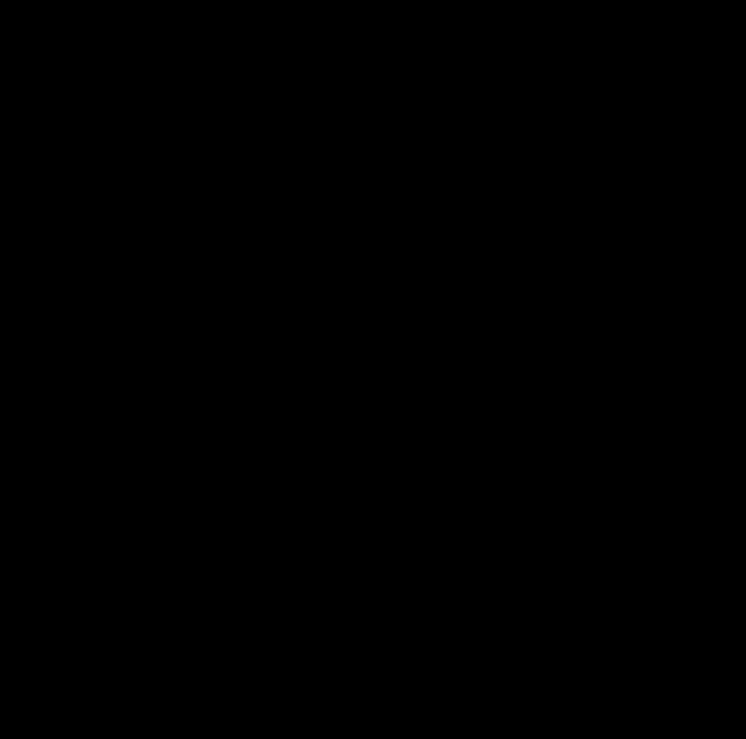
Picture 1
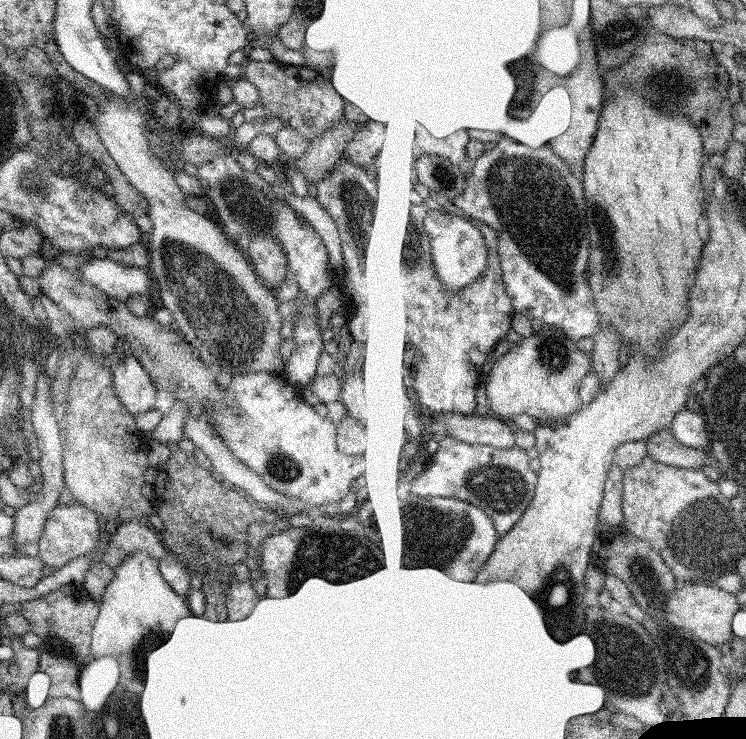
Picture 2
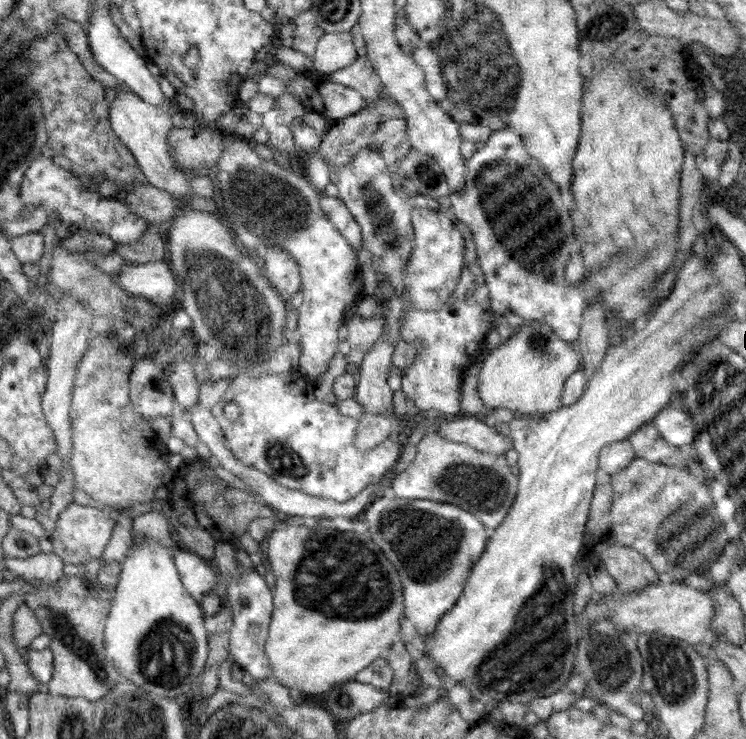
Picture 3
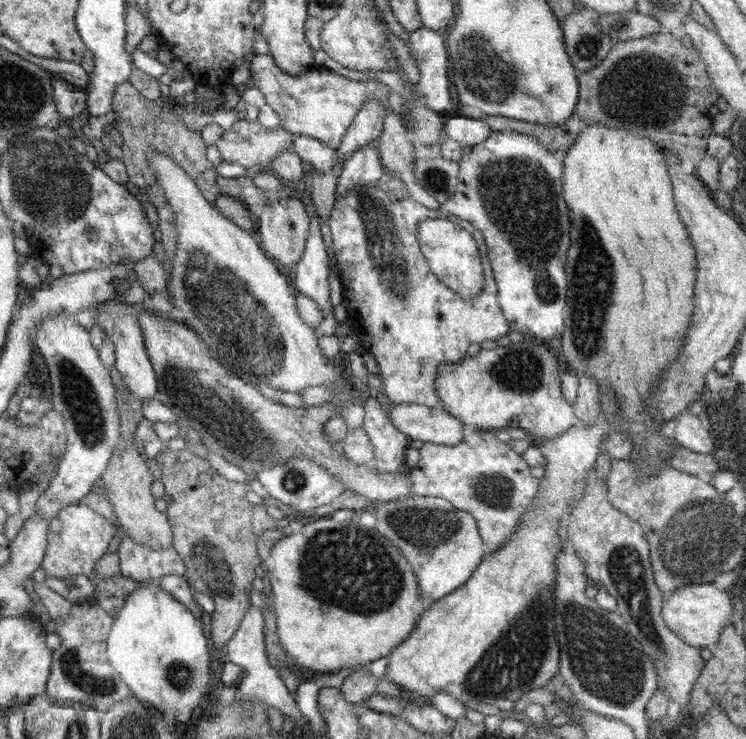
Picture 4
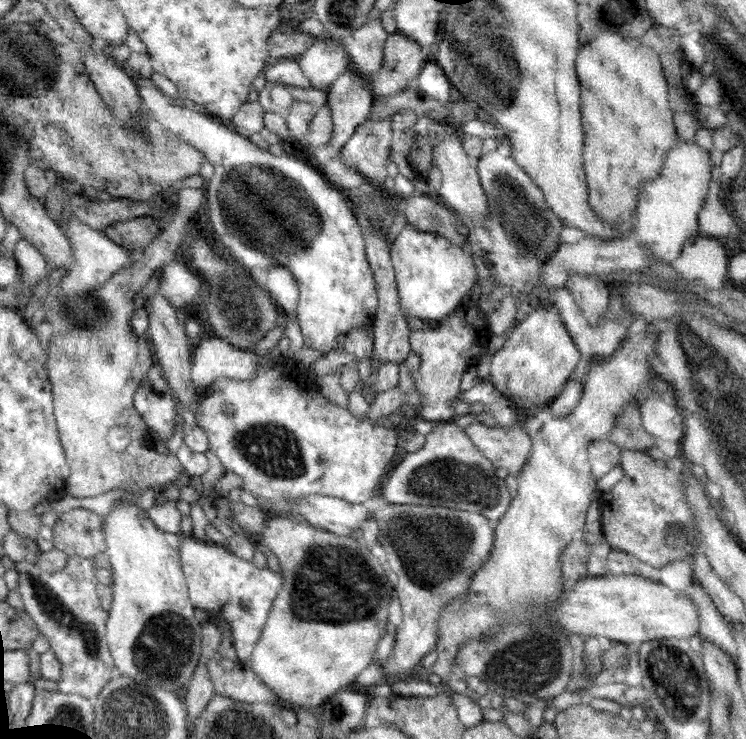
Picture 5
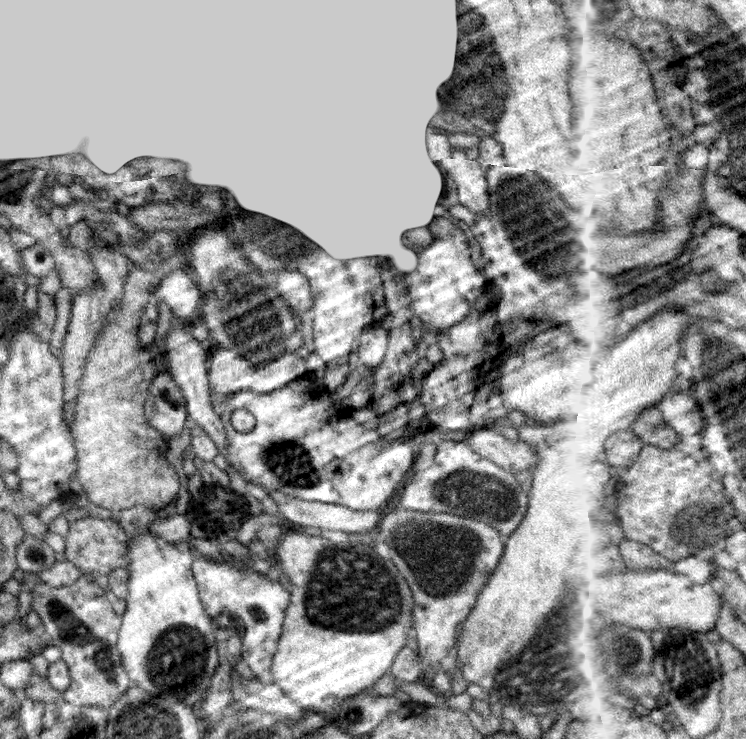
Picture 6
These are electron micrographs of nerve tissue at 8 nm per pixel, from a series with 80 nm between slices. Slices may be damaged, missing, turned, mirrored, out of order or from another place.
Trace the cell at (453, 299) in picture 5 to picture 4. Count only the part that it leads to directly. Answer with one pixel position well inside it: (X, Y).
(453, 255)

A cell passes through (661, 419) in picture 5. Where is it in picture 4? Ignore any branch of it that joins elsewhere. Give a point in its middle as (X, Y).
(692, 432)

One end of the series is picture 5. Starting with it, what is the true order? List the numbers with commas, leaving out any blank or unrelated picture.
5, 6, 3, 2, 4

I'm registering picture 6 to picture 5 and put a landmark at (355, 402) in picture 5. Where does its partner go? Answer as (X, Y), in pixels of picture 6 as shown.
(368, 412)

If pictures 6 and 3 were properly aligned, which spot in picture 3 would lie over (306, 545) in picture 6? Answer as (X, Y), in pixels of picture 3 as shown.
(293, 535)

